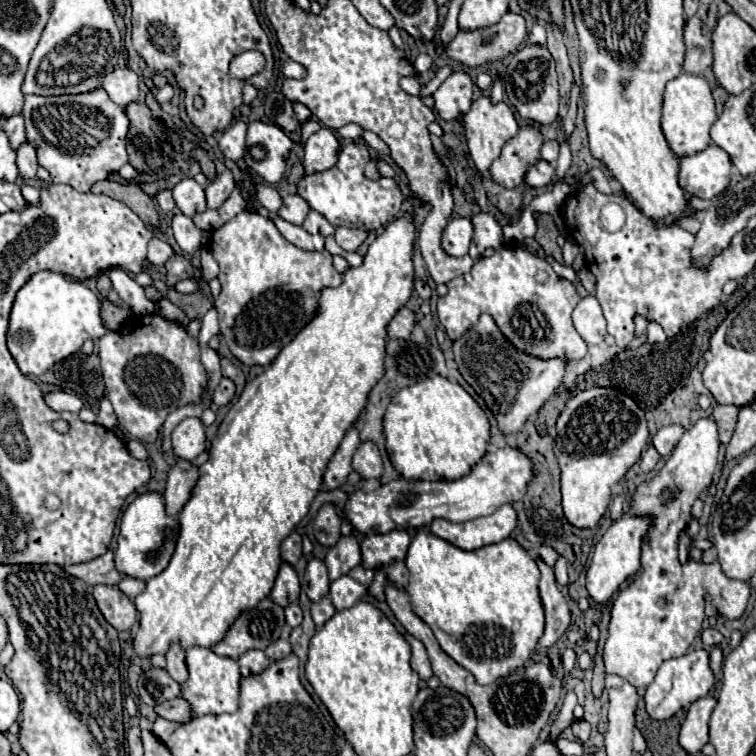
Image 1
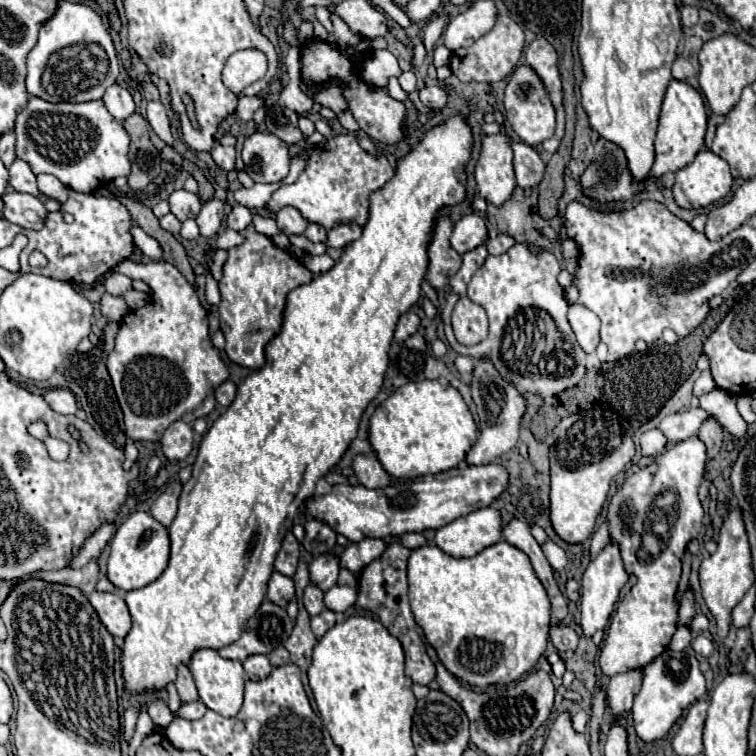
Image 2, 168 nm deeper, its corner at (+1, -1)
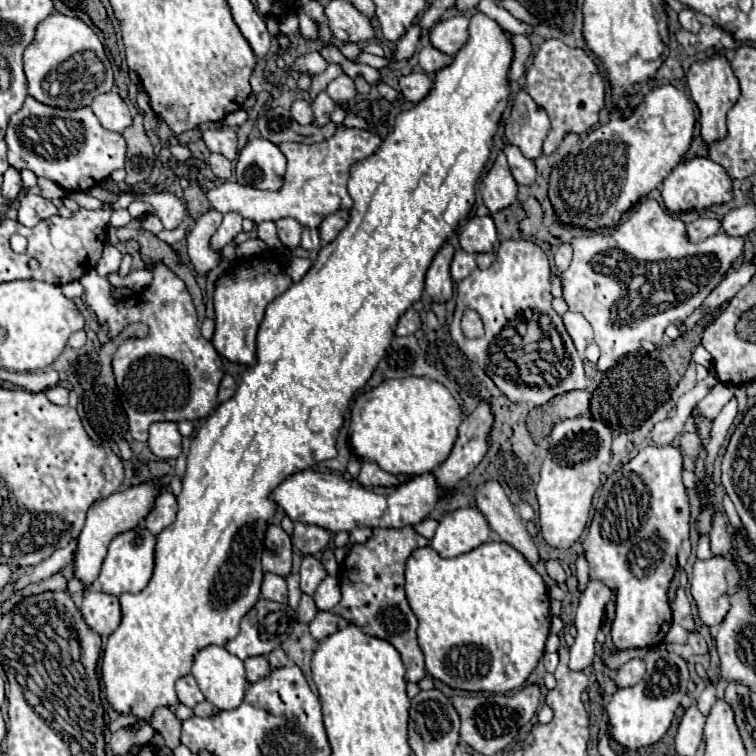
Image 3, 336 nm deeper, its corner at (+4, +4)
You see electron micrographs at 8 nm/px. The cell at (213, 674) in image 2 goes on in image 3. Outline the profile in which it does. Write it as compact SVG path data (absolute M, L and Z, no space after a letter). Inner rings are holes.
M206 646L194 656L192 676L202 694L218 710L240 706L246 688L244 664L222 646Z

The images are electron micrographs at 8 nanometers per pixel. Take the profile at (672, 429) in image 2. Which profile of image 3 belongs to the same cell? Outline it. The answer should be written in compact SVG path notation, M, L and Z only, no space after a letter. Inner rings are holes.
M718 382L696 406L696 414L700 418L706 418L706 420L714 420L718 416L718 412L722 410L722 406L734 396L732 392L732 386L724 386L722 382Z

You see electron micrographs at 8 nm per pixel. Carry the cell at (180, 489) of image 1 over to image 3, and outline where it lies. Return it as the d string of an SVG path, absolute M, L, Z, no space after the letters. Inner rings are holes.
M164 488L164 490L158 492L158 496L156 496L156 500L154 500L154 506L152 506L152 510L148 512L148 516L146 516L144 526L146 526L152 534L158 536L164 528L168 528L168 526L174 522L176 512L178 512L176 498L174 498L174 494L172 494L168 488Z

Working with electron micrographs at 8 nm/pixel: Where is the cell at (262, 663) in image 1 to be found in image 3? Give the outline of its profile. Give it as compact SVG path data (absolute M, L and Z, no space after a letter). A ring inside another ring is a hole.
M264 656L246 658L244 666L246 666L246 680L248 682L258 682L260 678L266 678L270 674L270 664Z

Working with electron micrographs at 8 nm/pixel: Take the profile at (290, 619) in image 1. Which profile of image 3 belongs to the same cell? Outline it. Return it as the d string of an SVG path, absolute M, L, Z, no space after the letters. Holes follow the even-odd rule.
M290 574L286 580L288 580L288 604L292 606L292 610L296 610L298 602L300 602L300 596L302 596L300 576L298 574Z

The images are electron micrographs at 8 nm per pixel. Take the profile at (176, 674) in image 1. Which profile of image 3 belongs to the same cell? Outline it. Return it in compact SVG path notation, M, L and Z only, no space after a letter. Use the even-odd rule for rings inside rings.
M190 674L188 676L182 676L176 682L176 694L178 694L178 700L182 704L186 704L188 708L192 708L194 704L198 704L198 702L204 700L204 696L202 696L202 692L200 692L194 676L190 676Z

